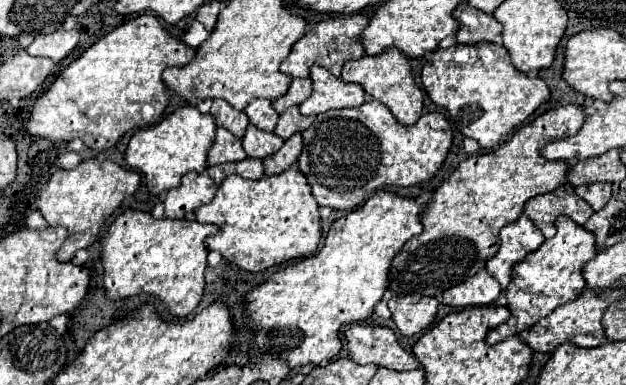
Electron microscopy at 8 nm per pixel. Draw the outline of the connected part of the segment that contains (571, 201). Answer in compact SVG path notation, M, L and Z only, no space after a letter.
M565 184L553 192L539 194L535 198L527 200L523 214L535 222L535 226L543 232L545 238L551 238L553 236L553 224L555 224L557 216L565 214L573 222L583 226L591 218L593 208L585 200L577 198L571 184Z

